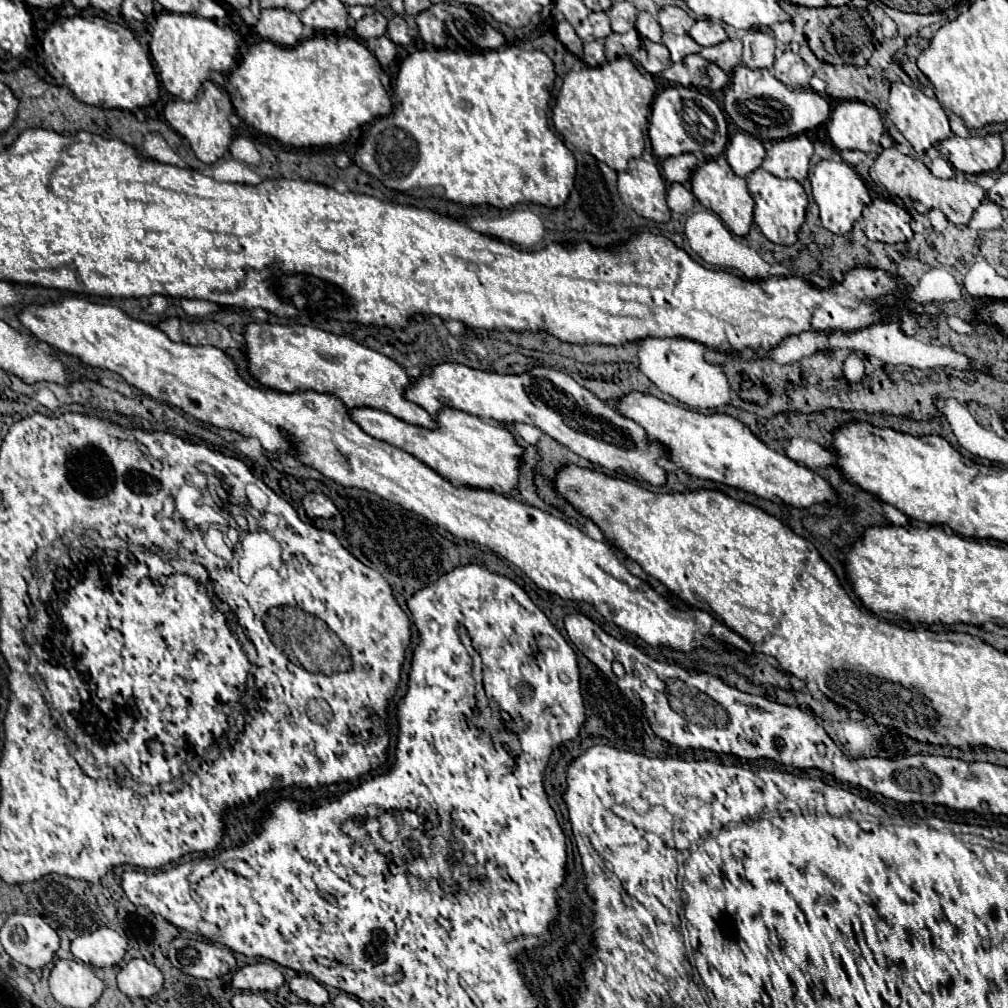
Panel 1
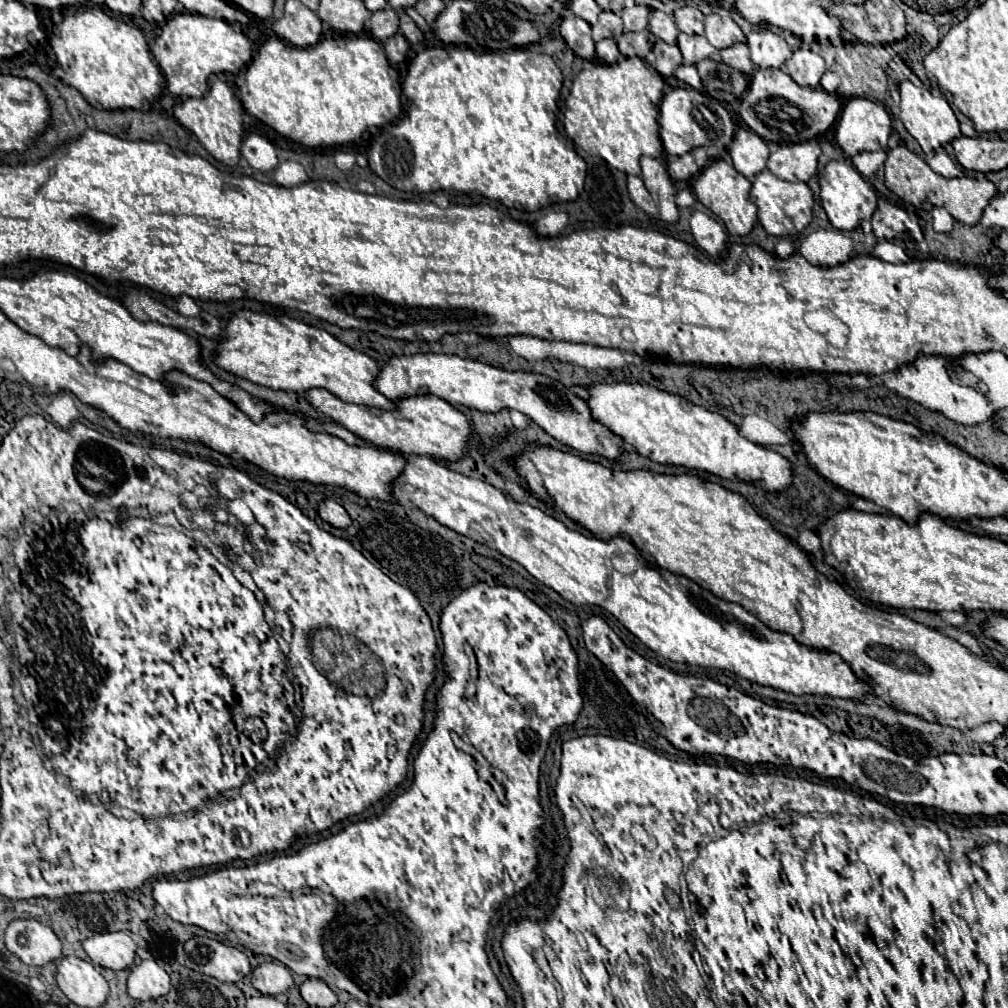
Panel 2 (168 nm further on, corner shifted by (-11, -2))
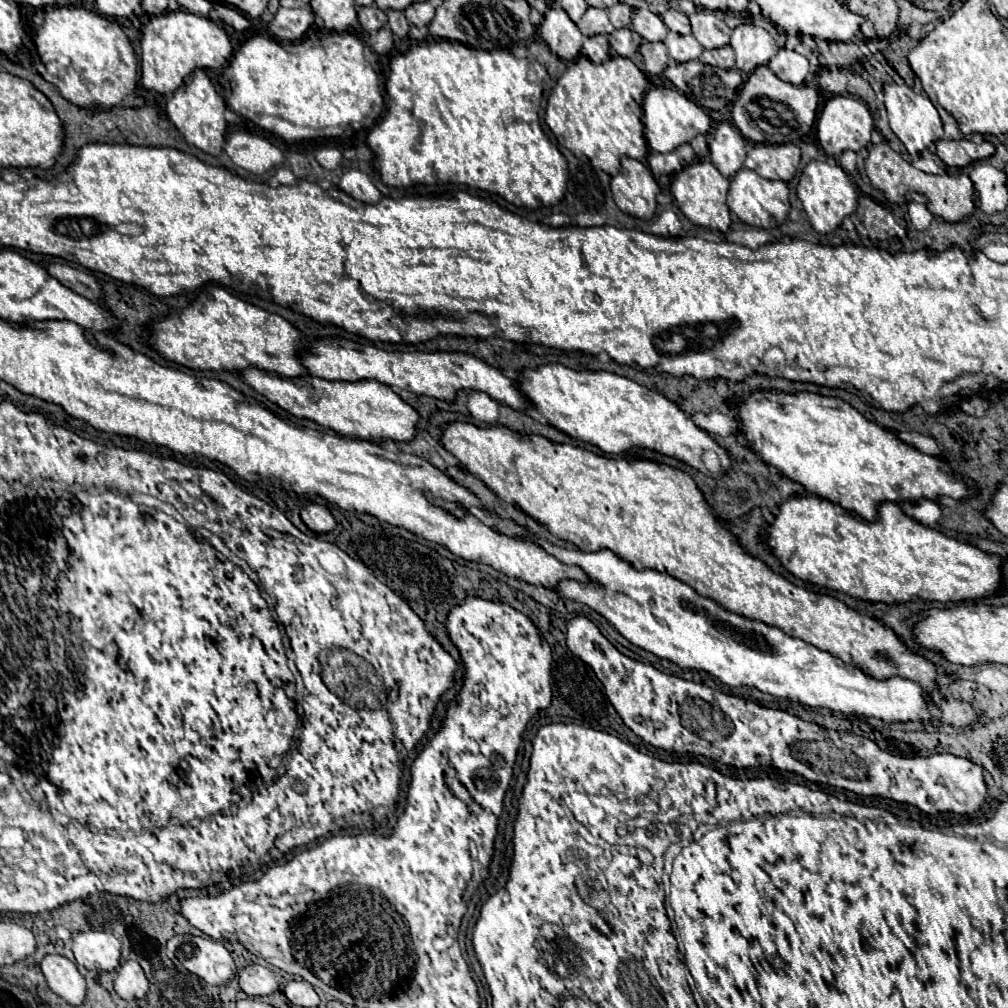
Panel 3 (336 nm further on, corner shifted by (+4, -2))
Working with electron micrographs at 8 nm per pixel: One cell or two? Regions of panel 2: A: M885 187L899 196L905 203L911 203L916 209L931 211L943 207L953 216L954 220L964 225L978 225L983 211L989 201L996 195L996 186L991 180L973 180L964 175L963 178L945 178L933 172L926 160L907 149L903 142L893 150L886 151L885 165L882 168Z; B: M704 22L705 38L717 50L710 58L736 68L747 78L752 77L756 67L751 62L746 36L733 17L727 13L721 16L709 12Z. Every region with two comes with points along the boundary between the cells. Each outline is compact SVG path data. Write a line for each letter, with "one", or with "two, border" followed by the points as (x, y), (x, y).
A: one
B: two, border (745, 43), (734, 43), (717, 50)

